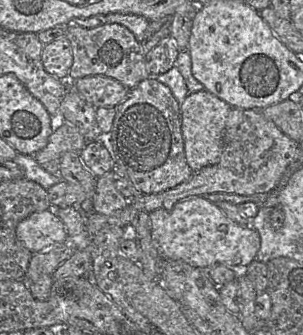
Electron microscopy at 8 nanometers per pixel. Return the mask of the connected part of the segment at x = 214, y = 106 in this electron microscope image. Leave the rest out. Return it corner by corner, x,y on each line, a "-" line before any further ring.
207,90
189,93
180,105
181,131
187,164
193,172
216,164
223,150
223,133
232,107

